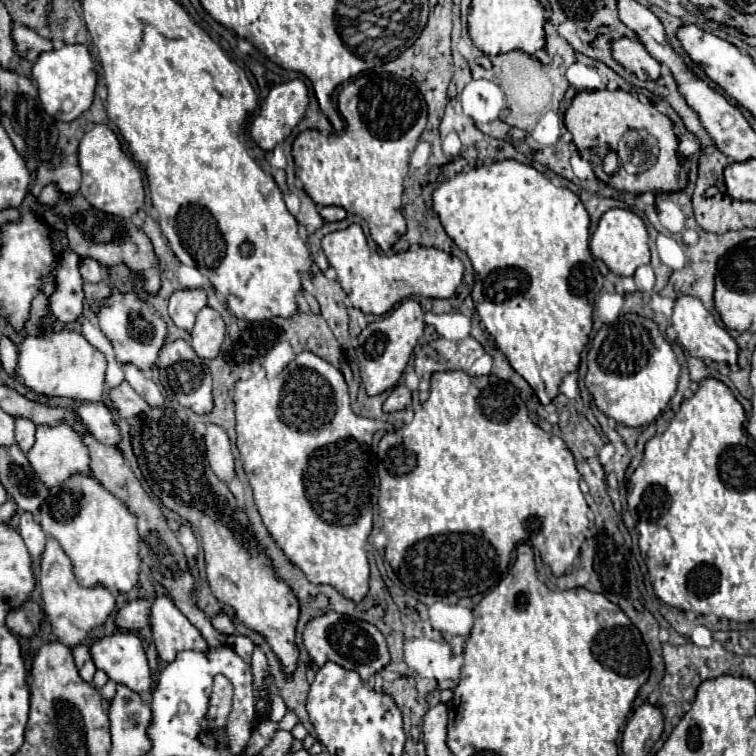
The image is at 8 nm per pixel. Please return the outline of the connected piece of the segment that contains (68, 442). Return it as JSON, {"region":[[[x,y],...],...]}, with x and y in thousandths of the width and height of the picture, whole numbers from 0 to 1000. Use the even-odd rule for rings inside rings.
{"region":[[[81,557],[75,562],[49,562],[49,575],[46,575],[46,589],[44,594],[36,599],[38,612],[44,615],[46,626],[52,628],[52,634],[65,642],[81,642],[83,636],[89,636],[94,628],[104,626],[104,628],[118,628],[123,631],[120,620],[118,620],[118,594],[110,586],[110,573],[99,570],[89,557]]]}

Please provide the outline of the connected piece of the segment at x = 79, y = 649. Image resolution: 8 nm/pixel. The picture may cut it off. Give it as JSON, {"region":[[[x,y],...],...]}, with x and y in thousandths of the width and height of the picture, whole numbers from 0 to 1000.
{"region":[[[104,853],[99,856],[99,858],[95,858],[95,866],[98,869],[98,874],[103,885],[106,885],[107,881],[110,881],[112,874],[120,870],[118,858],[118,853]]]}

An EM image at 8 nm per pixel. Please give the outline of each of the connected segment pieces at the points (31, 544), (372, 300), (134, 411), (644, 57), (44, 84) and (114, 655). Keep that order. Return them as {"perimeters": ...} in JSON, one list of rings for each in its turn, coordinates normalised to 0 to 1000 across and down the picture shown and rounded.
{"perimeters":[[[[30,679],[28,681],[25,705],[28,705],[28,710],[30,710],[30,716],[33,716],[41,737],[52,737],[57,731],[57,726],[60,726],[60,713],[62,710],[60,710],[57,700],[46,692],[46,687],[44,687],[41,679]]],[[[478,298],[430,311],[425,327],[467,406],[480,414],[509,417],[528,398],[546,390],[591,396],[612,372],[612,348],[604,340],[575,327],[546,327],[533,335],[507,336],[487,325]]],[[[163,504],[157,512],[144,515],[144,528],[147,528],[149,538],[157,544],[157,549],[165,554],[176,554],[184,546],[200,544],[194,530],[187,522],[181,522],[168,504]]],[[[827,49],[811,54],[811,75],[848,107],[869,107],[874,102],[874,86],[858,75],[856,65],[845,54]]],[[[83,60],[78,67],[54,70],[54,75],[44,86],[44,104],[49,107],[57,144],[75,160],[97,160],[123,136],[128,97],[112,60]]],[[[157,835],[155,840],[128,845],[120,856],[120,866],[128,885],[136,885],[152,903],[168,906],[187,919],[202,917],[205,901],[181,840]]]]}

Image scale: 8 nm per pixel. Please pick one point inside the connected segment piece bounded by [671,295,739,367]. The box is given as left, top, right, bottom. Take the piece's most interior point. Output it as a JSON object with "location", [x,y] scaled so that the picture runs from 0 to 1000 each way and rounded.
{"location":[922,437]}

